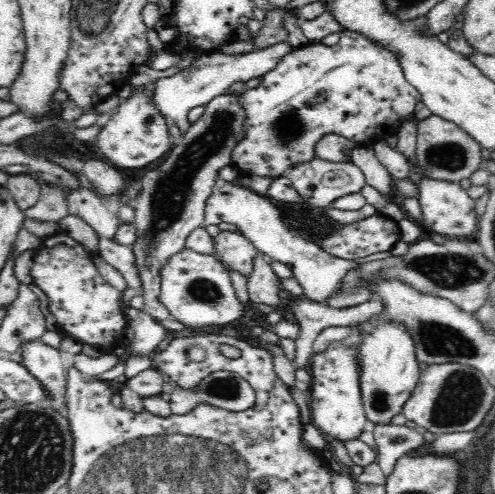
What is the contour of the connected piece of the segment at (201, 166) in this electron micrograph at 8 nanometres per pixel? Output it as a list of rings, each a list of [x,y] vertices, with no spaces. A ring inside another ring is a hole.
[[[225,93],[216,96],[204,106],[204,114],[182,139],[174,144],[160,166],[152,168],[138,183],[135,205],[136,242],[134,255],[138,274],[142,277],[142,297],[146,313],[158,322],[172,318],[166,305],[160,300],[161,270],[175,252],[186,246],[186,239],[196,228],[205,226],[204,207],[212,196],[218,173],[232,166],[234,148],[247,136],[247,111],[241,104],[241,94]]]

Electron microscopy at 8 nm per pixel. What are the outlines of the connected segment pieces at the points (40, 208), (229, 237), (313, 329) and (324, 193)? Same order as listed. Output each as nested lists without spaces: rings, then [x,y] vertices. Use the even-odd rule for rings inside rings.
[[[38,178],[37,181],[41,188],[39,201],[34,206],[24,209],[24,216],[44,222],[56,222],[68,216],[70,209],[66,198],[72,190],[58,183],[48,183],[44,179]]]
[[[224,230],[214,238],[217,246],[218,261],[222,261],[224,267],[234,266],[246,277],[251,274],[254,257],[257,250],[254,245],[238,232]]]
[[[289,298],[287,300],[280,300],[280,304],[286,307],[286,312],[290,312],[292,314],[292,318],[295,318],[300,323],[300,338],[294,340],[295,342],[295,355],[297,360],[296,368],[303,368],[307,363],[310,363],[310,356],[312,356],[312,344],[314,344],[314,340],[316,340],[316,336],[324,330],[324,328],[328,328],[328,326],[356,326],[356,324],[362,324],[362,322],[367,322],[372,318],[378,316],[381,311],[382,305],[379,300],[374,300],[370,298],[370,300],[366,302],[361,302],[360,304],[344,307],[344,308],[334,308],[330,307],[330,305],[324,304],[314,304],[313,302],[304,300],[298,300]]]
[[[315,157],[313,160],[290,168],[287,172],[292,186],[304,197],[304,202],[318,208],[329,208],[333,200],[346,196],[346,194],[360,193],[366,186],[362,169],[350,162],[329,162]]]

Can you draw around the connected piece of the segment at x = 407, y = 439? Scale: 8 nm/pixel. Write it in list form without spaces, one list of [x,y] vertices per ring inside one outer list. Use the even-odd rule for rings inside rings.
[[[411,424],[388,426],[370,426],[375,438],[374,447],[377,463],[385,476],[392,473],[398,458],[408,452],[416,452],[418,448],[429,444],[423,431]]]

